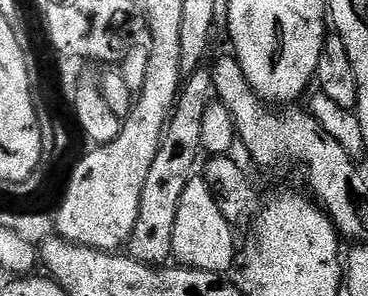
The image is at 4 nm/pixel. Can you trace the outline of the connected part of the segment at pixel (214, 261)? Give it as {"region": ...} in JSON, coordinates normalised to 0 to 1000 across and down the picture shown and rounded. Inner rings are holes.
{"region":[[[530,591],[486,669],[486,726],[476,726],[476,794],[465,794],[467,878],[484,899],[565,922],[620,926],[644,868],[639,767],[606,733],[579,635],[554,595]]]}

